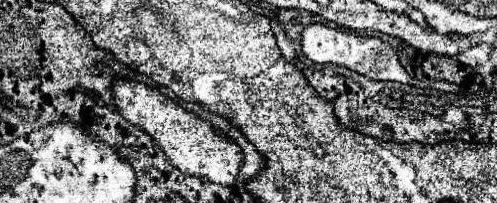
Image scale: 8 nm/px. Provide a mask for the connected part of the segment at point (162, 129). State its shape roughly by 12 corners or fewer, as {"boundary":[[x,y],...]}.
{"boundary":[[118,78],[118,114],[174,168],[232,186],[242,148],[158,88]]}

